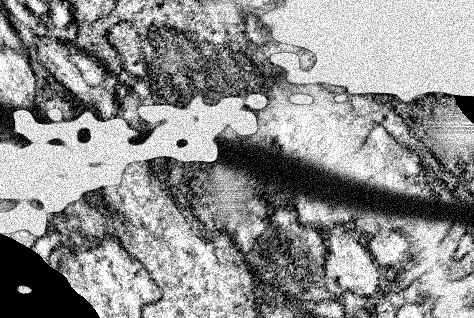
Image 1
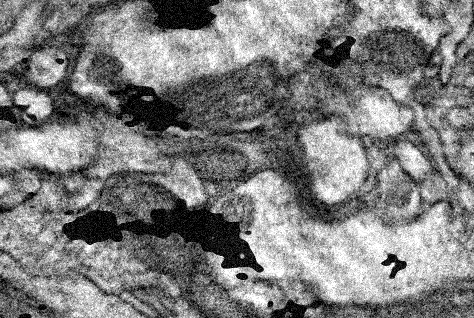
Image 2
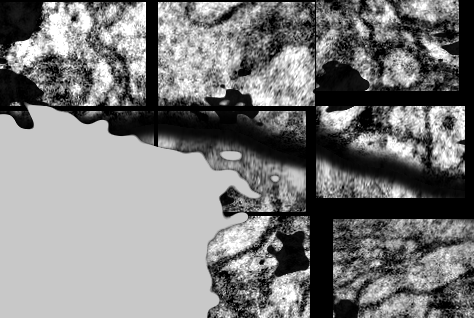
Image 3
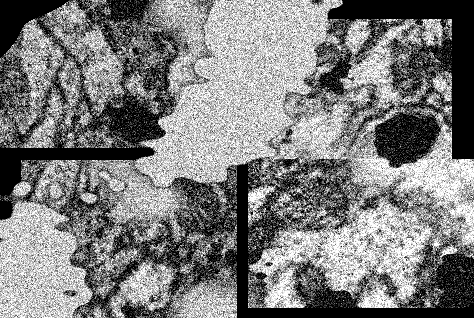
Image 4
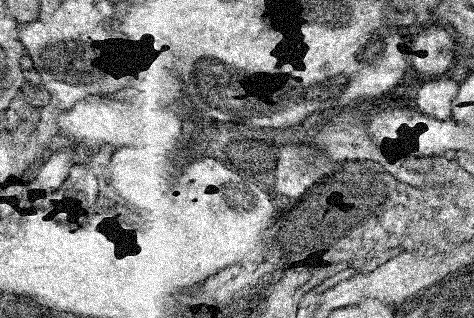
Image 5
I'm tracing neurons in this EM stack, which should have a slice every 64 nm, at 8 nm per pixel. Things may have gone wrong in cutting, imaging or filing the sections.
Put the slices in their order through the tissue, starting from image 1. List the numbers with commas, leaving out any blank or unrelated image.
1, 2, 5, 3, 4

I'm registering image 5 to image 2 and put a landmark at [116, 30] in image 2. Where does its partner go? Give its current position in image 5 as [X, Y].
[368, 16]

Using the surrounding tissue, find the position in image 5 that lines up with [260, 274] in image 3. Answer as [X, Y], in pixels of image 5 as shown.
[257, 282]

